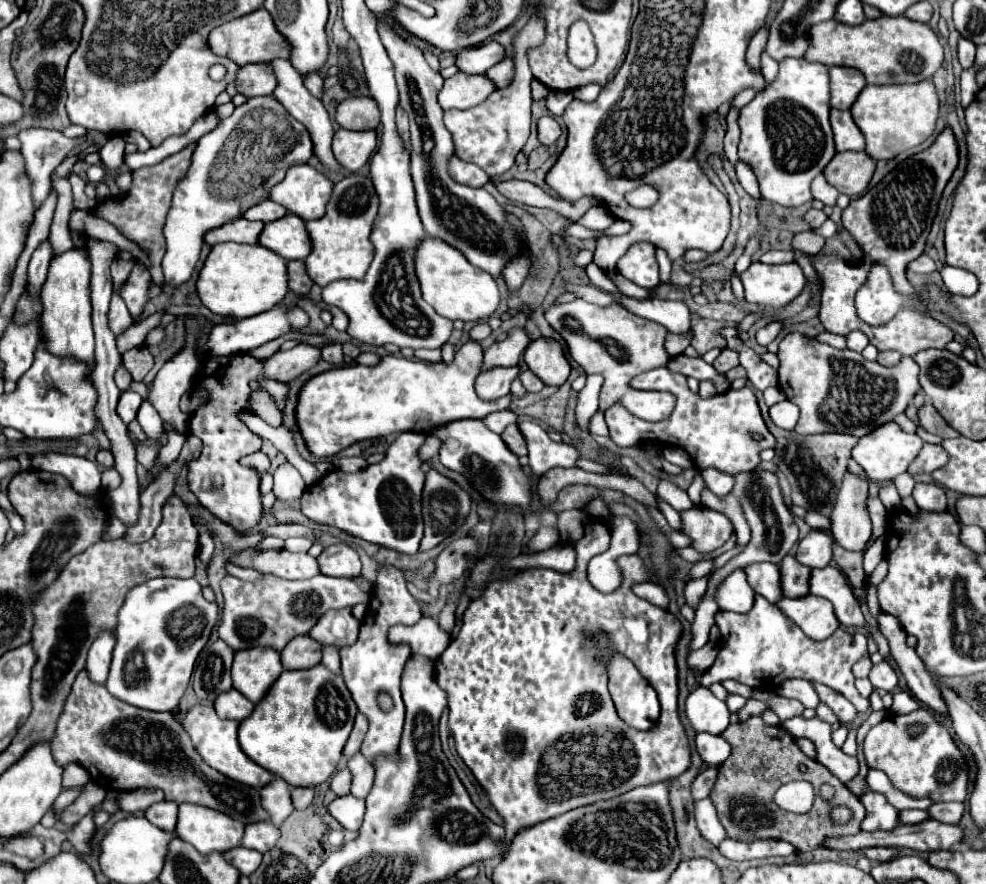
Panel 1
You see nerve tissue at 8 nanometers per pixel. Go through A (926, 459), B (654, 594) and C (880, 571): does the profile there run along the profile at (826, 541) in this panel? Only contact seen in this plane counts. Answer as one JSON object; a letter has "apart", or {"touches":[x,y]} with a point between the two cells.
{"A":"apart","B":"apart","C":"apart"}

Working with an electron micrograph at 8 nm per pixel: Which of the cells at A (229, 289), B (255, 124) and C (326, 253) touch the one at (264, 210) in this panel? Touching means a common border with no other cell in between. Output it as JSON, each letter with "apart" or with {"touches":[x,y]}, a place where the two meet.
{"A":"apart","B":{"touches":[254,205]},"C":"apart"}

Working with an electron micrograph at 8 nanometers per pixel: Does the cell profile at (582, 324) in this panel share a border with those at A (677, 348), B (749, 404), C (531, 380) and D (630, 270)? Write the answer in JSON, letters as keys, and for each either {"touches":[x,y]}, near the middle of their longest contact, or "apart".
{"A":{"touches":[664,345]},"B":{"touches":[653,390]},"C":"apart","D":"apart"}

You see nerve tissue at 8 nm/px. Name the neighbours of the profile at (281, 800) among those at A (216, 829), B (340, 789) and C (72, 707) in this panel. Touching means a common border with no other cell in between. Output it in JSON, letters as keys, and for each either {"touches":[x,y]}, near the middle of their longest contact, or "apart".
{"A":"apart","B":"apart","C":{"touches":[262,805]}}

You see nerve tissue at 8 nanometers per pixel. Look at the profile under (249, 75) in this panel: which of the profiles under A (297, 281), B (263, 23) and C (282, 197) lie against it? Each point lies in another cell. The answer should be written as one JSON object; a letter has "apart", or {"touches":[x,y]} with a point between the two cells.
{"A":"apart","B":{"touches":[254,62]},"C":"apart"}

